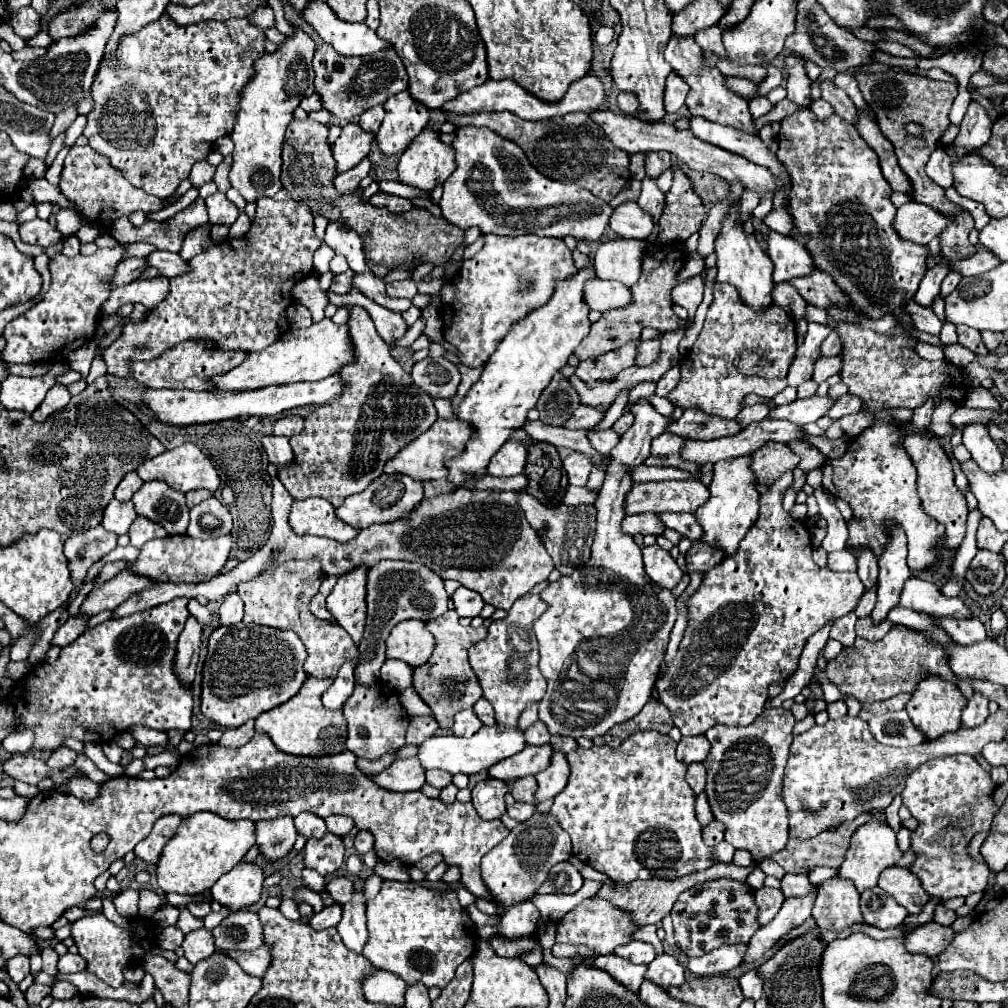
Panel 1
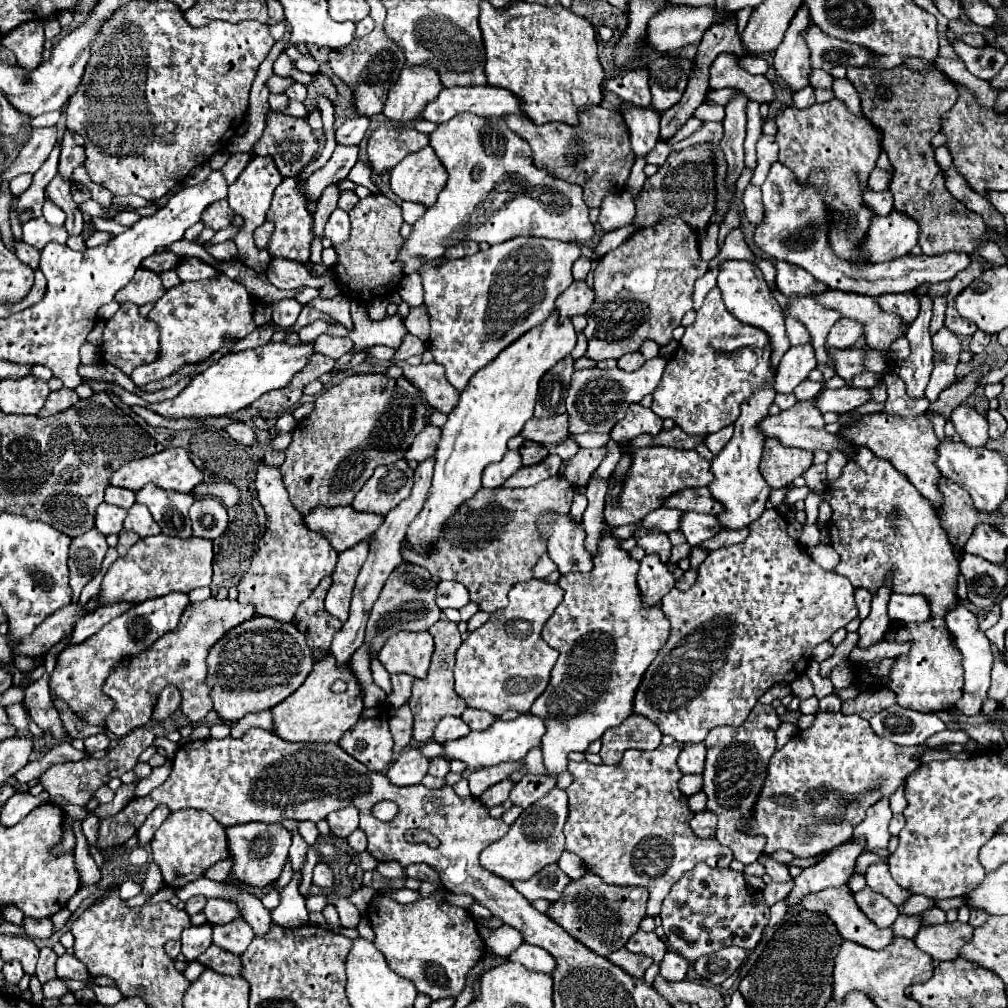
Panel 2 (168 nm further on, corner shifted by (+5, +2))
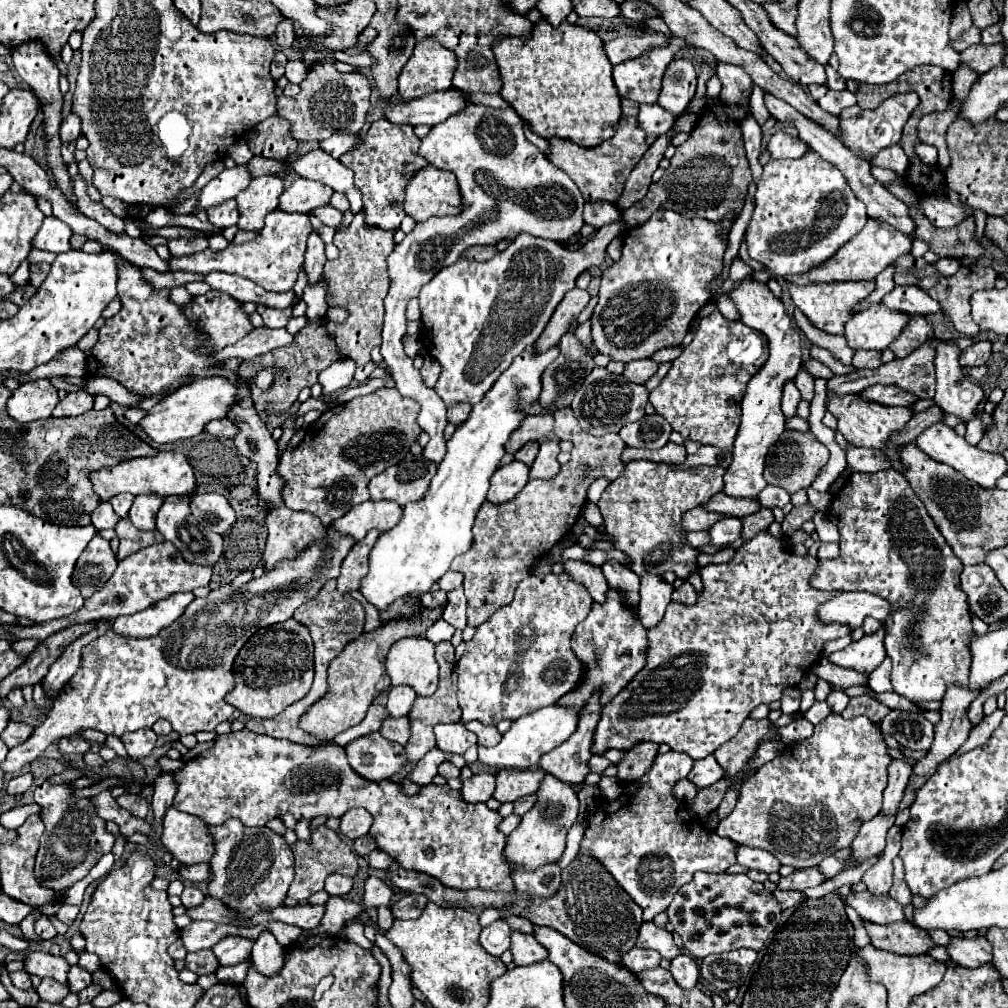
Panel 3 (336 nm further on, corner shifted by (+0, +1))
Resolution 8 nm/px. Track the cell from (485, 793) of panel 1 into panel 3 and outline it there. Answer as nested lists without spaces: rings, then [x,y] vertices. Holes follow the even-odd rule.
[[[499,770],[493,798],[499,802],[515,802],[521,796],[537,792],[543,776],[543,770]]]

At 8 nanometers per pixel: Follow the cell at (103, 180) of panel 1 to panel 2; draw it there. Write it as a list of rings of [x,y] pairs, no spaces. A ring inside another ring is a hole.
[[[64,131],[64,139],[62,139],[62,149],[60,149],[60,165],[58,165],[58,173],[64,179],[70,179],[72,171],[76,167],[80,167],[84,163],[86,155],[84,155],[84,147],[74,143],[74,133],[72,131]]]

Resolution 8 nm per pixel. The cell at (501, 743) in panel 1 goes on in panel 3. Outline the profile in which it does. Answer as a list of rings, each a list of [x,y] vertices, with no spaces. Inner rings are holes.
[[[545,706],[537,712],[531,712],[523,718],[517,718],[511,728],[503,734],[501,742],[493,748],[479,746],[479,762],[495,768],[533,768],[539,764],[541,756],[553,750],[555,746],[563,744],[577,728],[579,716],[571,710],[557,708],[557,706]]]

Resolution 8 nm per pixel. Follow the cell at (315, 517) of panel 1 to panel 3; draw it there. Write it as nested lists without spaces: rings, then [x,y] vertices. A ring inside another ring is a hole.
[[[381,500],[381,502],[363,502],[351,508],[343,518],[331,522],[331,528],[343,536],[351,536],[355,542],[363,540],[369,530],[387,532],[401,520],[403,508],[399,504]]]

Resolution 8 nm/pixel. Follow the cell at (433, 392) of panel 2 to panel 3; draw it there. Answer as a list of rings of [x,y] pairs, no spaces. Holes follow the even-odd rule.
[[[459,402],[459,404],[455,404],[455,406],[449,406],[447,408],[447,420],[451,422],[451,424],[461,424],[461,422],[465,422],[467,420],[467,416],[469,416],[469,412],[471,412],[471,404],[465,404],[465,402]]]

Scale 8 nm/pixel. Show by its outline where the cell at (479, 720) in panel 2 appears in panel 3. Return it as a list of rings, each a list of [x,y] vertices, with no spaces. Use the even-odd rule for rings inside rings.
[[[467,722],[465,728],[475,732],[479,738],[479,744],[483,746],[495,746],[501,740],[501,732],[495,726],[483,726],[481,722]]]

